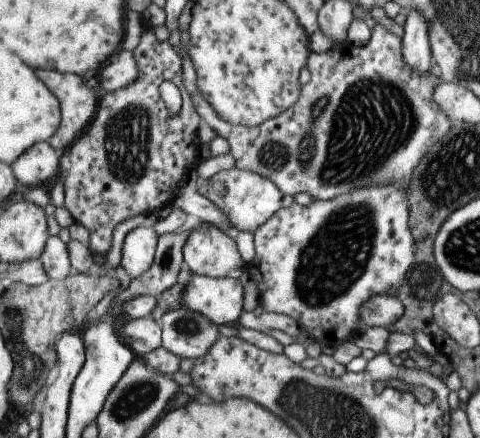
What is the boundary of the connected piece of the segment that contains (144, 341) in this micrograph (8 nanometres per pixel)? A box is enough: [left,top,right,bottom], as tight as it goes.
[121,314,163,357]

